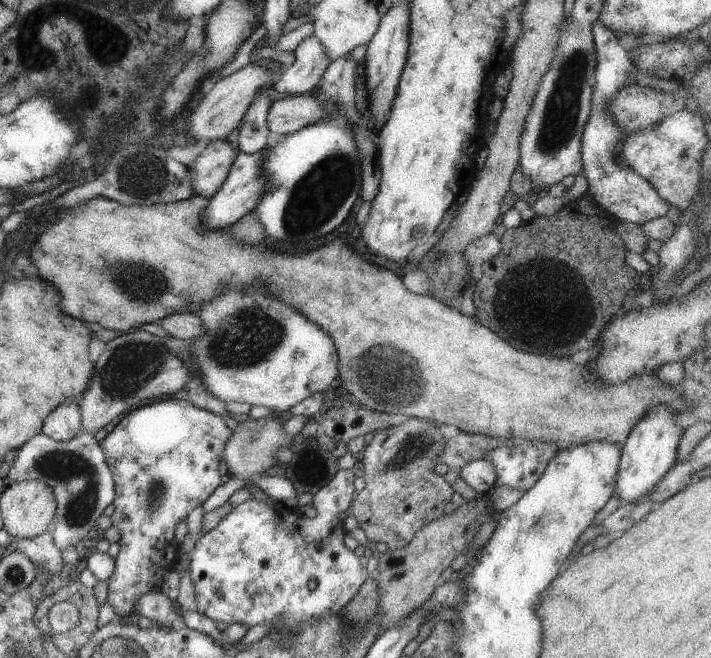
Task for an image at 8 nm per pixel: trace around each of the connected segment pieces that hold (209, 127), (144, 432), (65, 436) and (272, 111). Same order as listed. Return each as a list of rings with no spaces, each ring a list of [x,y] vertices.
[[[249,64],[238,71],[220,79],[210,91],[206,91],[200,104],[192,110],[188,118],[188,134],[194,136],[194,140],[225,140],[227,136],[240,126],[242,119],[246,116],[248,108],[256,100],[260,92],[271,92],[274,86],[274,70],[258,64]]]
[[[166,398],[126,412],[118,426],[101,442],[115,482],[115,510],[110,520],[122,534],[115,569],[107,580],[107,602],[116,612],[116,619],[121,620],[137,612],[136,600],[140,596],[152,591],[160,592],[164,575],[174,567],[179,557],[179,545],[174,542],[177,524],[186,521],[194,508],[202,505],[218,486],[230,480],[232,474],[224,458],[224,448],[232,432],[221,416],[188,402]]]
[[[62,402],[46,416],[42,433],[56,442],[68,442],[81,432],[82,418],[75,402]]]
[[[310,94],[275,96],[268,111],[268,128],[278,136],[292,134],[324,116],[322,102]]]

